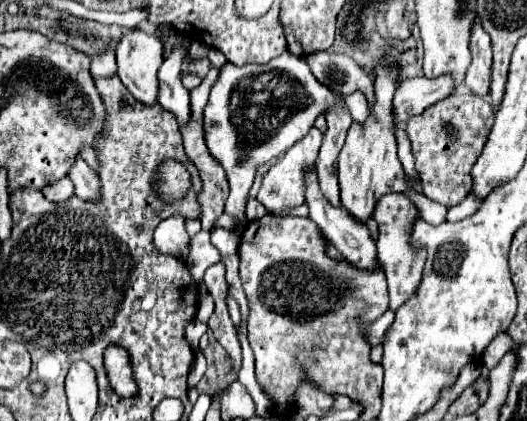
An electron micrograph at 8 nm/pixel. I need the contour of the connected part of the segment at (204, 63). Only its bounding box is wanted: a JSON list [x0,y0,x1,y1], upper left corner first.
[182,57,210,79]

